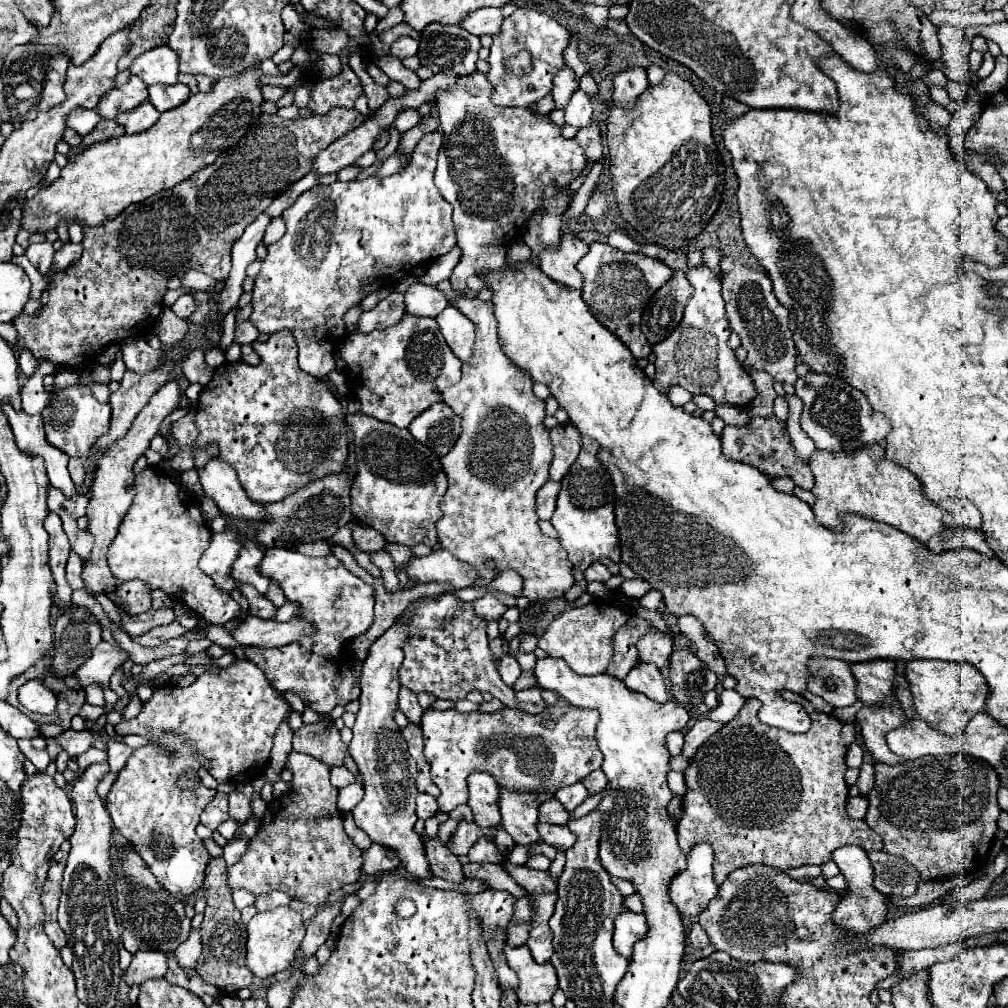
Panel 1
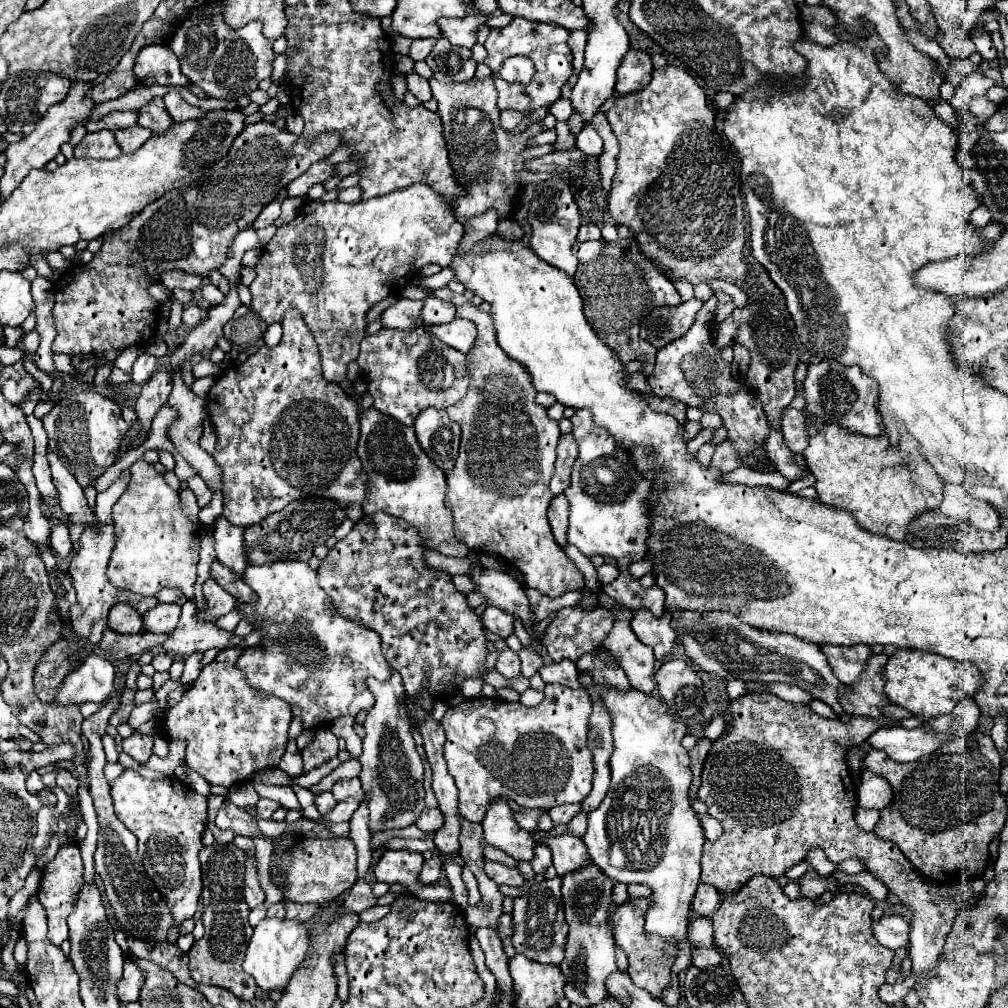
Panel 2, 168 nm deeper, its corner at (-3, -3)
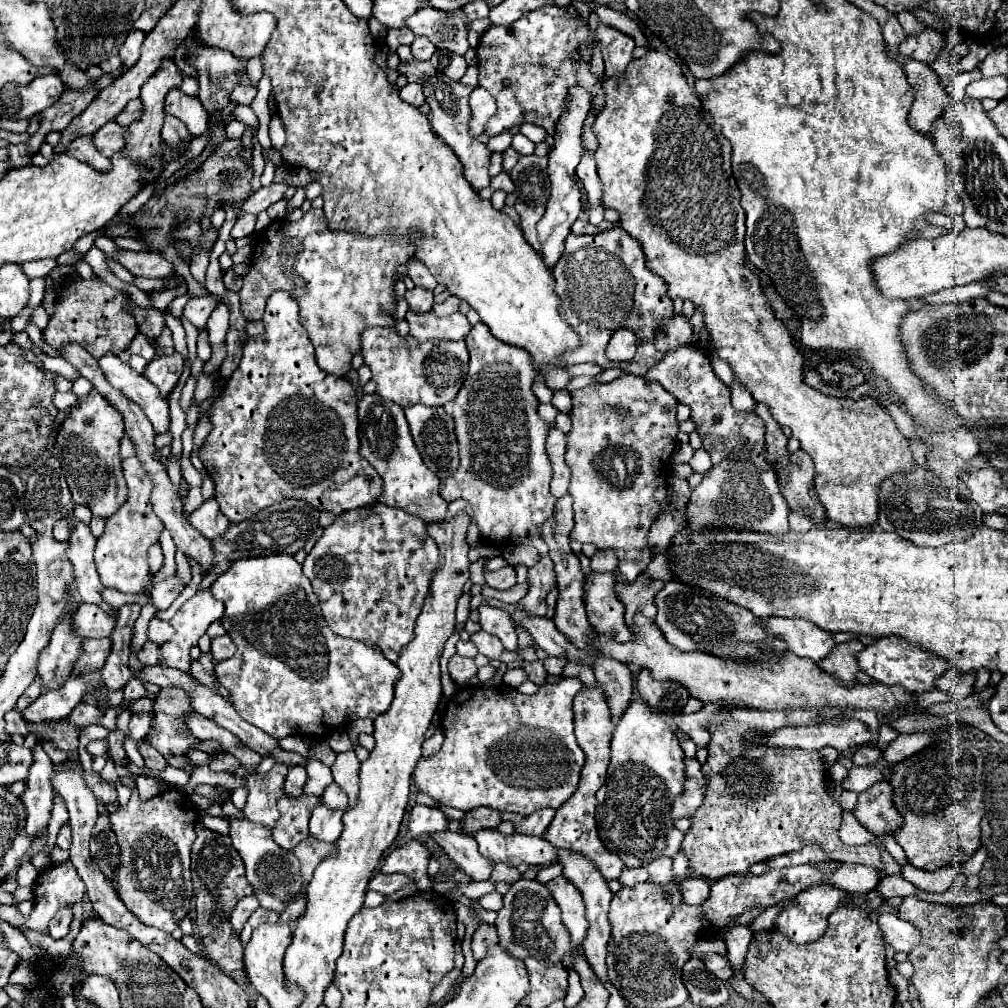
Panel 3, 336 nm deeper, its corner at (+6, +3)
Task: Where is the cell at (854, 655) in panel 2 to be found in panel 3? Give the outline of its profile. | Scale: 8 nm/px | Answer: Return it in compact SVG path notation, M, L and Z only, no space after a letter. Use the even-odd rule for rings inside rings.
M772 617L764 619L764 623L772 627L772 635L784 635L784 639L788 639L788 651L792 651L798 657L808 657L814 663L826 659L836 647L832 633L822 631L820 627L806 619Z

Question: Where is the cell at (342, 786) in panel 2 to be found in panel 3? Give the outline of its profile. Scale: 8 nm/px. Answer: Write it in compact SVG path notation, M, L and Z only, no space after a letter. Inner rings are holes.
M330 783L322 795L322 801L332 807L332 809L346 809L348 807L348 795L336 785L336 783Z

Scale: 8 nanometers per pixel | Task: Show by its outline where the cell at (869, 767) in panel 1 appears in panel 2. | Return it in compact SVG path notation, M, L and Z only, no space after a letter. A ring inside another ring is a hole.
M869 769L861 771L861 785L857 789L857 803L863 809L885 809L885 805L889 805L891 801L891 785L877 777L875 773L871 773Z

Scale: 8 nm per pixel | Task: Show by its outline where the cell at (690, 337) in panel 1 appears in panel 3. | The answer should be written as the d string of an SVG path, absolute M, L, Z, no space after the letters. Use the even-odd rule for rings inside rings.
M692 345L664 353L644 379L660 383L680 403L692 409L692 421L704 441L704 449L712 455L712 471L692 491L688 503L688 523L692 527L750 527L750 531L784 533L788 531L790 507L780 493L776 471L766 459L764 423L754 411L738 411L730 403L728 385L712 371L710 361Z

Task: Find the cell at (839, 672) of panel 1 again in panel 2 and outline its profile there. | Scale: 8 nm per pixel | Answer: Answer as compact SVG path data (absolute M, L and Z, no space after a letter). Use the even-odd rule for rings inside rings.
M679 611L675 631L685 647L685 655L707 673L715 673L725 681L757 681L757 683L793 683L813 697L829 703L838 715L844 714L840 704L843 683L833 677L825 655L819 645L801 641L789 633L773 633L765 629L753 629L737 619L733 613L719 611Z

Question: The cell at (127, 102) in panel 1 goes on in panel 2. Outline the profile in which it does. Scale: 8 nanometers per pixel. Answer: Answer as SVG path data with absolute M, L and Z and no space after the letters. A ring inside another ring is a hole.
M155 99L153 103L141 107L141 115L139 115L139 125L151 129L155 135L165 133L169 127L173 127L173 119L169 117L163 99Z

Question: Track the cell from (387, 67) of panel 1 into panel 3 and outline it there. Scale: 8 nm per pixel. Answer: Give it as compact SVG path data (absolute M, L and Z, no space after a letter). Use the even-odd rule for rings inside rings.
M406 83L402 89L400 89L400 97L414 105L414 107L420 107L424 103L424 93L422 93L422 87L418 83Z

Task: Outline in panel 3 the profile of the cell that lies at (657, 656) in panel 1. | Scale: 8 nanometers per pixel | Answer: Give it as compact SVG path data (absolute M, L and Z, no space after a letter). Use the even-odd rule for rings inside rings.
M638 575L638 579L632 585L622 583L622 579L620 579L620 587L618 587L616 595L626 607L626 625L632 633L636 631L634 617L638 613L648 617L650 621L656 619L654 599L656 599L658 591L662 591L662 587L664 587L664 581L654 581L654 579L648 579L646 575Z

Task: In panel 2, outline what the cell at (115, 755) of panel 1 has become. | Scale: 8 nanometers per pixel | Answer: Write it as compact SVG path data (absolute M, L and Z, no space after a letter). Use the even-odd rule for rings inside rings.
M133 733L131 737L123 739L123 751L127 755L131 755L137 763L145 763L149 761L149 757L153 755L153 737L151 735L141 735L141 733Z

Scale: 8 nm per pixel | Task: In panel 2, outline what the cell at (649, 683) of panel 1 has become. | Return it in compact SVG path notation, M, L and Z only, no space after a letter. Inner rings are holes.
M615 605L611 609L617 613L617 625L613 625L613 633L609 633L609 639L605 641L605 649L615 655L621 669L627 673L627 679L633 689L641 693L653 693L655 691L655 657L653 649L643 645L637 635L633 633L629 621L633 617L631 609L623 605Z

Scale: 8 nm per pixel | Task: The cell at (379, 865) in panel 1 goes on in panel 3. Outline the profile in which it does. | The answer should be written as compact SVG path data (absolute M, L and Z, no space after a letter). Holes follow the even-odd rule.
M410 841L402 847L392 849L384 861L380 871L382 873L406 873L410 877L414 877L414 883L418 885L418 889L430 891L432 889L432 881L426 873L426 865L428 865L430 853L424 845L420 845L418 841Z

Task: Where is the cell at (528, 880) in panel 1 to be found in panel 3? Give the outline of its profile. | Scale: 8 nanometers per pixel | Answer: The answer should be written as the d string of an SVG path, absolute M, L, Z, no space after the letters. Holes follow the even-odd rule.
M440 831L432 835L432 839L454 859L458 867L462 867L474 881L486 881L492 875L492 859L484 857L472 835L460 835L452 831Z

